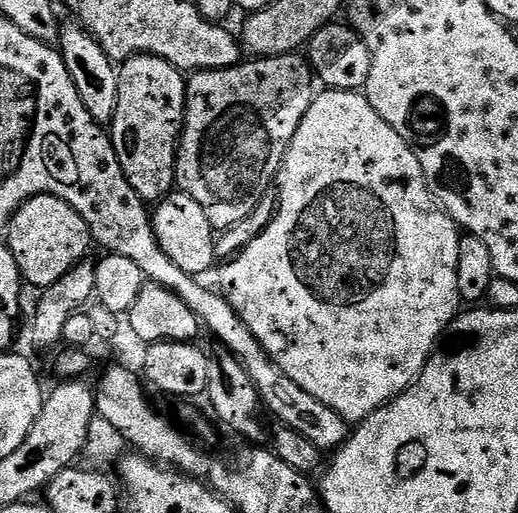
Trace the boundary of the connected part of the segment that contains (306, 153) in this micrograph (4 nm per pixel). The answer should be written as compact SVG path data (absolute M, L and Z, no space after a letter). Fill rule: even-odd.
M326 89L315 94L308 113L304 113L304 121L300 121L300 129L296 129L296 137L292 137L288 145L272 186L258 199L258 208L243 223L237 223L223 235L226 236L223 239L221 236L216 243L216 272L218 271L217 286L228 305L236 309L240 321L244 321L244 325L252 329L256 341L264 345L271 363L275 363L285 375L292 377L292 381L296 381L296 385L300 385L304 393L312 393L312 397L336 409L336 413L340 413L340 417L344 417L351 425L357 425L373 411L379 411L417 379L430 356L435 354L437 347L434 346L437 345L442 330L445 327L447 330L453 324L464 303L456 285L456 265L460 261L462 240L458 224L448 212L442 210L435 192L426 184L424 169L420 169L420 161L413 147L409 147L404 137L400 137L400 133L396 133L396 129L392 129L392 125L388 125L388 121L384 121L384 117L380 117L376 109L372 109L365 94L357 91ZM242 235L254 236L243 245L242 252L238 255Z

